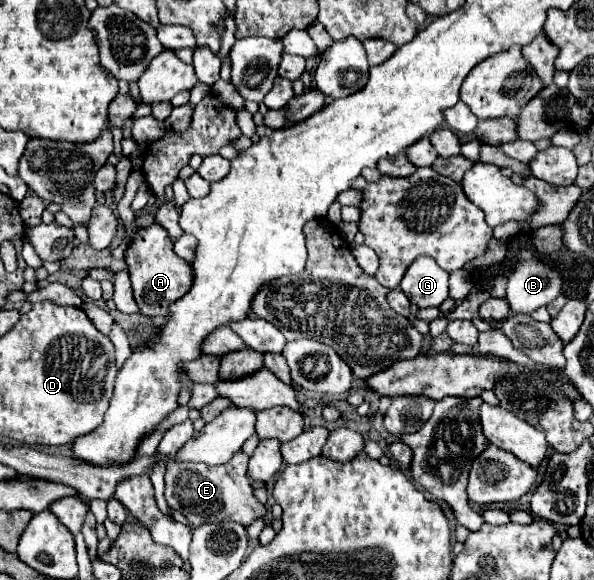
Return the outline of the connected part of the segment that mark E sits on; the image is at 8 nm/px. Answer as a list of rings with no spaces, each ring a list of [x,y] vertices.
[[[236,452],[228,464],[206,466],[198,462],[174,462],[166,466],[166,490],[164,498],[172,510],[182,512],[190,526],[202,526],[218,520],[234,520],[242,526],[250,526],[256,518],[266,514],[264,504],[254,498],[252,484],[246,474],[248,454]]]

